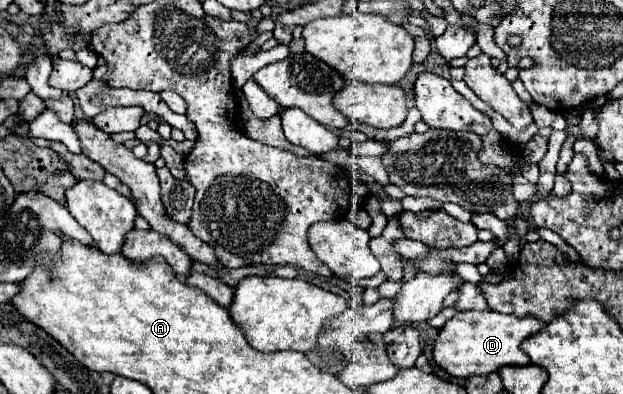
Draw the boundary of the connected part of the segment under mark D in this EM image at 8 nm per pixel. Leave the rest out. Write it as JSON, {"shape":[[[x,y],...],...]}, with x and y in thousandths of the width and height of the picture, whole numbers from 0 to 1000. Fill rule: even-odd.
{"shape":[[[793,787],[735,792],[709,827],[697,868],[697,914],[722,954],[735,959],[787,949],[803,939],[806,929],[844,929],[851,909],[835,888],[835,873],[873,827],[876,817],[864,812],[860,802],[831,807],[819,797],[799,797]]]}

